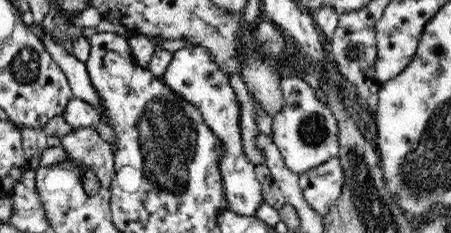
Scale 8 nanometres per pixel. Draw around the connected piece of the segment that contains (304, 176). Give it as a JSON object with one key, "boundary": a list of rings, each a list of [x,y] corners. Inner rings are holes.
{"boundary":[[[338,157],[331,158],[299,175],[304,199],[317,213],[324,216],[329,207],[340,198],[344,188],[344,167]]]}

